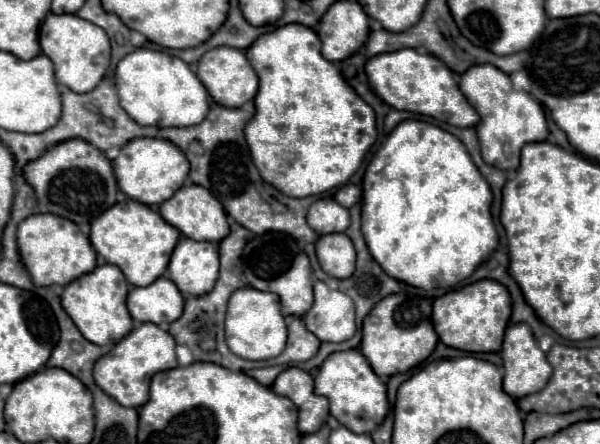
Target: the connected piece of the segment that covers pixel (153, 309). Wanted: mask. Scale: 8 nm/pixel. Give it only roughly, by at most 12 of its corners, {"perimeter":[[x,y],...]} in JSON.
{"perimeter":[[170,278],[132,288],[126,302],[138,322],[174,322],[184,296]]}

